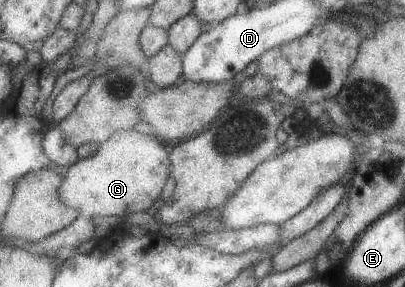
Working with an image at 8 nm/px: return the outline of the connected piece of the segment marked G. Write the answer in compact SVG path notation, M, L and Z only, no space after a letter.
M133 130L119 131L102 145L98 155L79 161L68 171L61 187L62 201L91 218L125 218L141 211L155 211L169 177L174 174L171 155L171 147L155 135Z

